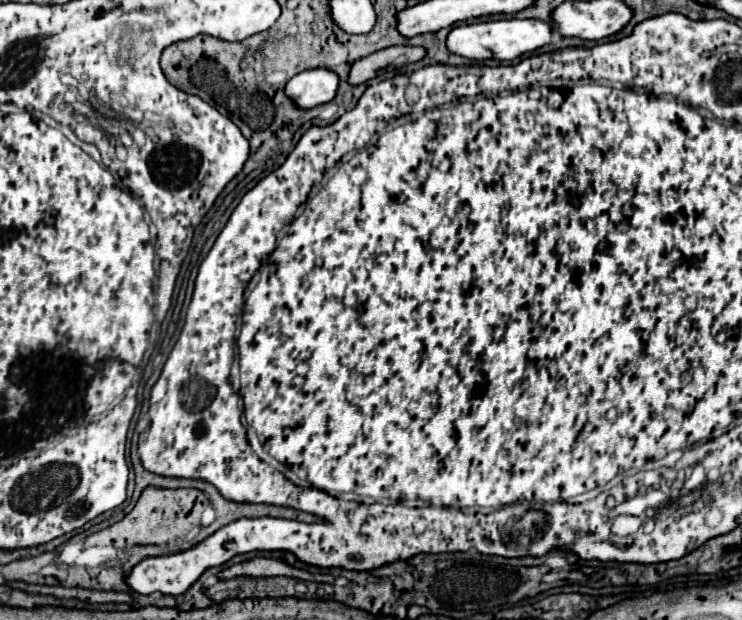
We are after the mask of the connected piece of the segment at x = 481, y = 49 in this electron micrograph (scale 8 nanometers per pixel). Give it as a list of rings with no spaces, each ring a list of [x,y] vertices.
[[[489,20],[489,22],[477,22],[477,24],[465,24],[457,26],[449,32],[447,44],[449,52],[471,58],[471,60],[513,60],[521,54],[533,52],[545,44],[549,44],[551,38],[551,24],[543,20]]]

